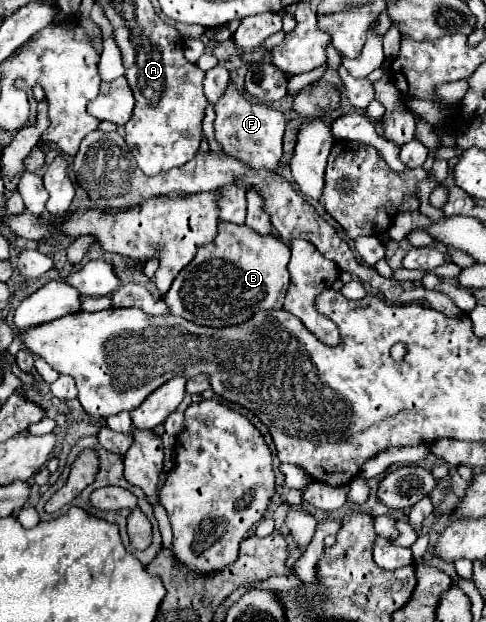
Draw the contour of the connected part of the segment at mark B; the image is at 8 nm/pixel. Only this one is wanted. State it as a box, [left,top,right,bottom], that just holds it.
[164,222,290,328]

